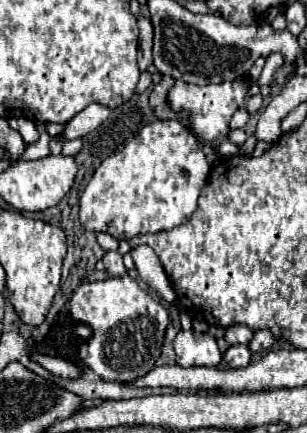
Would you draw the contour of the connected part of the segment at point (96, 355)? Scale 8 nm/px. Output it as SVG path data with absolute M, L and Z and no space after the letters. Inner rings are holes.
M128 274L104 282L82 282L72 292L68 304L72 324L80 322L92 330L88 340L76 344L78 356L102 380L134 382L154 368L168 326L168 314L164 306Z

